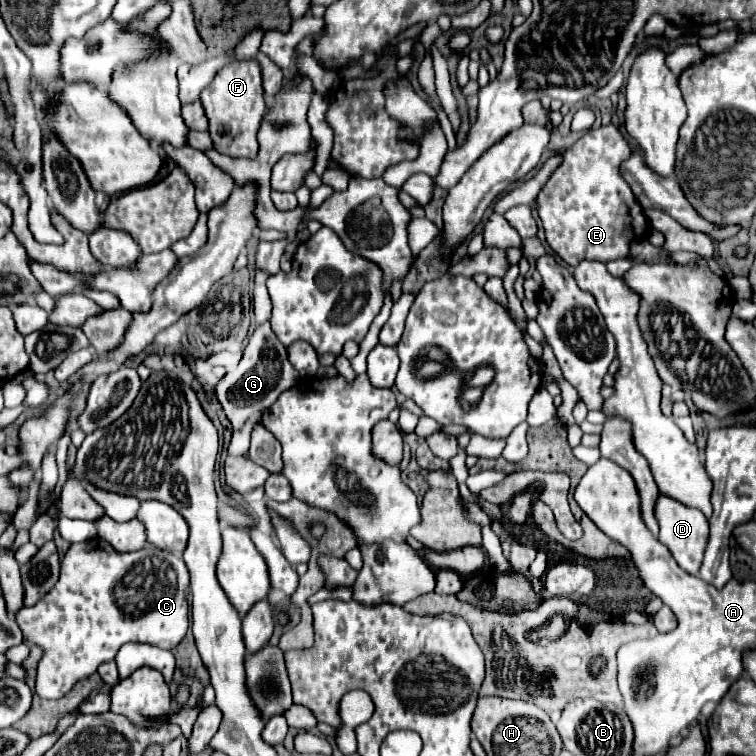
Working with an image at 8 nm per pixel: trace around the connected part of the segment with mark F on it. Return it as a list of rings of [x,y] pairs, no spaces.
[[[233,58],[227,66],[223,66],[213,82],[200,94],[200,101],[209,118],[209,132],[215,142],[215,150],[233,158],[255,158],[259,144],[257,144],[257,130],[265,116],[265,96],[261,86],[261,66],[255,58],[251,60],[237,60]]]

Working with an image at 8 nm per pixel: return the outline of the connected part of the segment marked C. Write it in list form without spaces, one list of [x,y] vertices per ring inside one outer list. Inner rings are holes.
[[[101,538],[71,544],[61,564],[57,584],[31,608],[17,614],[17,624],[25,634],[25,642],[37,644],[45,650],[37,668],[37,694],[47,700],[65,696],[75,682],[97,672],[97,666],[113,660],[119,648],[127,642],[141,642],[173,650],[187,634],[189,628],[189,572],[183,558],[155,546],[145,546],[137,552],[115,552]]]

